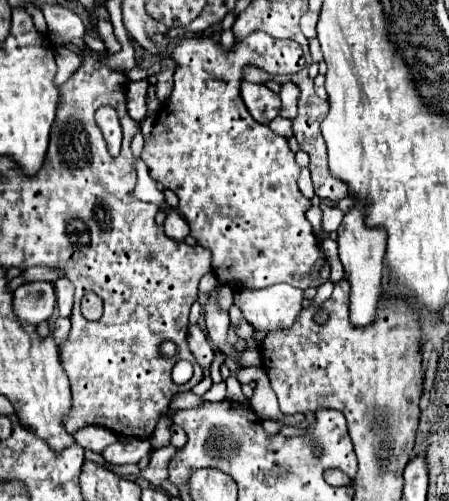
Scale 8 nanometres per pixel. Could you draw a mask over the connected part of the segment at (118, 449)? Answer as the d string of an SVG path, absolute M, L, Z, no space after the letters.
M134 438L132 442L114 442L102 450L102 458L108 464L136 464L150 452L150 442Z

